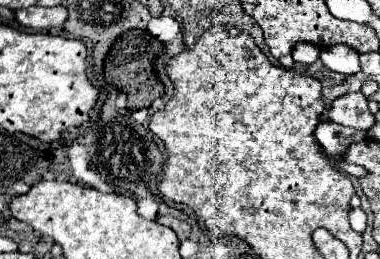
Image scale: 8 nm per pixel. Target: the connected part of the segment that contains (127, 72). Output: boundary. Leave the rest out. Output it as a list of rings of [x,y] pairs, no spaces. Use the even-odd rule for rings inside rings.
[[[148,30],[124,32],[124,36],[116,38],[114,46],[110,48],[104,60],[104,76],[106,76],[106,82],[114,84],[116,88],[128,94],[130,110],[150,108],[156,98],[164,96],[164,84],[158,80],[158,74],[154,70],[154,62],[164,54],[166,54],[166,46],[158,38],[150,36]]]

